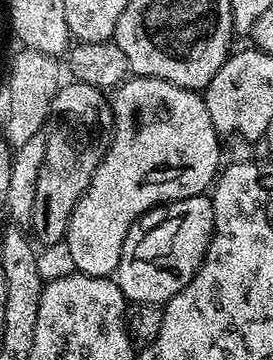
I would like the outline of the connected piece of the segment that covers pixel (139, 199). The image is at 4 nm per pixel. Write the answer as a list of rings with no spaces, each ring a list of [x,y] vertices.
[[[133,76],[124,84],[117,85],[111,96],[111,107],[113,138],[109,141],[103,162],[99,162],[83,198],[79,198],[71,214],[71,222],[63,241],[71,250],[71,258],[75,258],[77,271],[84,276],[112,277],[123,254],[123,242],[131,226],[142,219],[141,215],[151,211],[156,204],[165,206],[175,200],[186,200],[208,193],[222,167],[223,140],[211,122],[205,97],[200,91],[175,86],[159,78]]]

